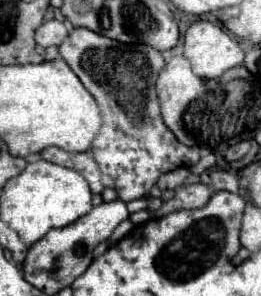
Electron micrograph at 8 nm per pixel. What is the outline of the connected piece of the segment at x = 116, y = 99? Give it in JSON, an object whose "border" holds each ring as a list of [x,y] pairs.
{"border":[[[76,27],[60,45],[60,55],[102,109],[102,129],[92,143],[92,153],[100,171],[116,181],[122,201],[146,197],[162,173],[193,166],[200,160],[199,147],[180,143],[160,117],[160,103],[154,89],[156,77],[164,67],[160,51],[144,43],[126,45]]]}

